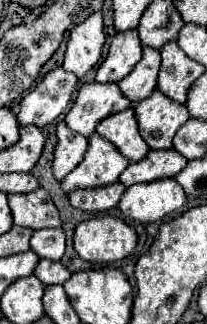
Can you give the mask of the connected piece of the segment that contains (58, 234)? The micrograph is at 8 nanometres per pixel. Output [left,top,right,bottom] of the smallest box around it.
[30,229,66,261]

